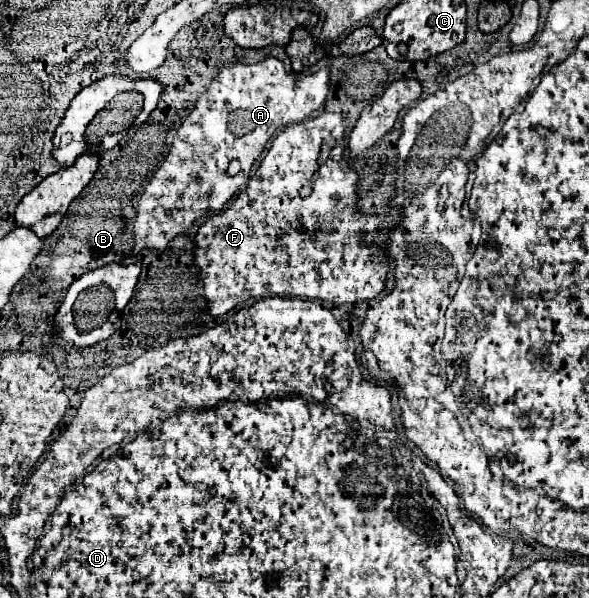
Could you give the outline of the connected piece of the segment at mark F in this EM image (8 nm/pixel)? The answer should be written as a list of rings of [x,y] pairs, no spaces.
[[[323,113],[319,117],[289,125],[275,137],[257,173],[249,179],[245,191],[231,201],[231,207],[211,215],[207,223],[201,225],[195,237],[197,245],[193,263],[199,267],[199,275],[205,285],[207,311],[213,319],[235,309],[239,303],[259,297],[309,297],[343,305],[369,301],[385,289],[389,267],[385,269],[383,265],[381,269],[381,253],[377,253],[379,247],[367,247],[365,239],[369,233],[381,229],[387,215],[363,215],[359,211],[357,173],[353,173],[351,163],[345,159],[345,131],[347,123],[339,113]]]

